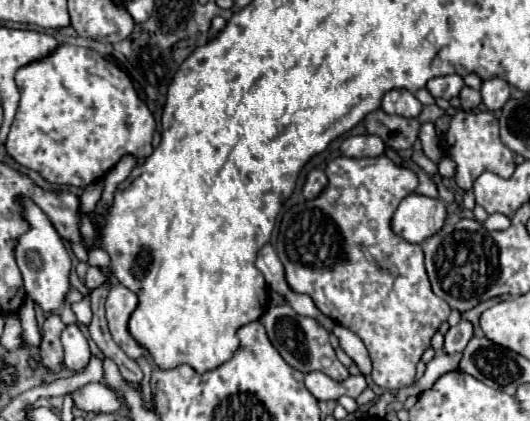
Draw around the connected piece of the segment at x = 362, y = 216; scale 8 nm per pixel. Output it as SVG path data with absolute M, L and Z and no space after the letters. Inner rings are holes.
M339 156L327 164L325 174L329 184L317 198L299 202L283 214L277 236L277 256L285 268L285 280L289 288L293 292L311 296L315 306L325 316L355 332L367 346L373 360L373 382L383 390L395 392L403 386L411 386L415 378L415 366L423 350L429 348L431 336L451 312L449 304L431 292L421 246L403 240L391 228L395 208L405 196L415 192L419 178L409 166L397 166L387 156Z

